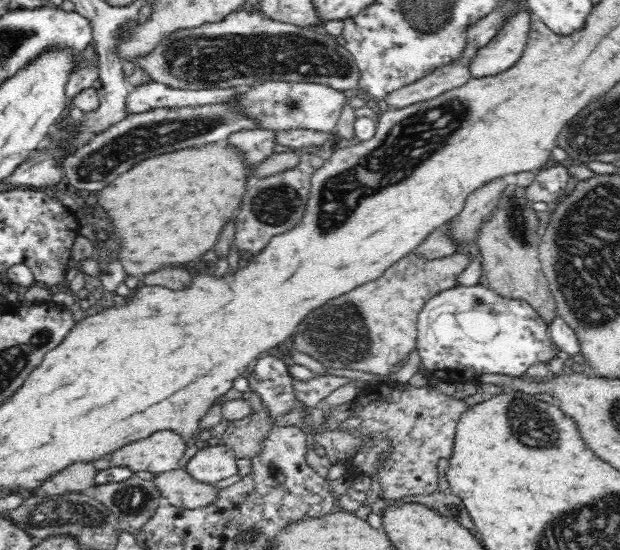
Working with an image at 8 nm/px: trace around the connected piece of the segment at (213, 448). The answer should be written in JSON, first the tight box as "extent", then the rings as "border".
{"extent":[186,443,237,484],"border":[[[211,443],[187,462],[186,471],[199,482],[213,484],[237,474],[236,454],[225,445]]]}

